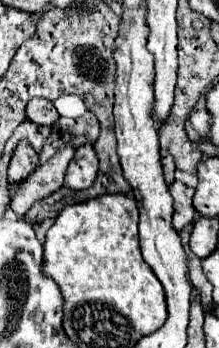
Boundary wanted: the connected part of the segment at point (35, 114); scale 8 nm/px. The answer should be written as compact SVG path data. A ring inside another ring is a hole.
M32 98L26 106L26 118L40 124L40 126L54 126L54 122L58 122L60 114L54 108L52 100L46 98Z

